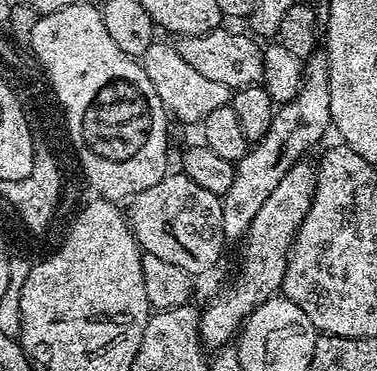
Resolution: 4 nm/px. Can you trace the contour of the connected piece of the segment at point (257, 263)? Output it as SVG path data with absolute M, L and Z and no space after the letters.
M298 162L292 164L283 174L279 186L267 194L263 206L255 218L251 218L251 226L244 234L243 243L240 245L241 256L245 261L237 272L237 277L199 312L197 321L197 335L204 347L209 350L224 348L236 337L241 330L241 325L254 315L253 312L269 295L280 289L281 280L285 276L286 257L297 227L305 217L313 198L313 181L315 168L312 163Z

